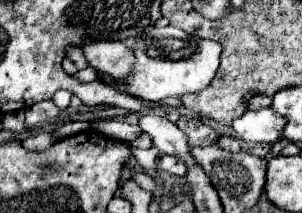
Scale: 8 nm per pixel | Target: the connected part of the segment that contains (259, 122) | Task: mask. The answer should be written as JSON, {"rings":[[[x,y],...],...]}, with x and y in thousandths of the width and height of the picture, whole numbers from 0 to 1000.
{"rings":[[[858,512],[858,521],[818,521],[805,549],[772,568],[778,624],[838,671],[911,671],[930,653],[944,559],[930,540],[911,540],[897,512]]]}

